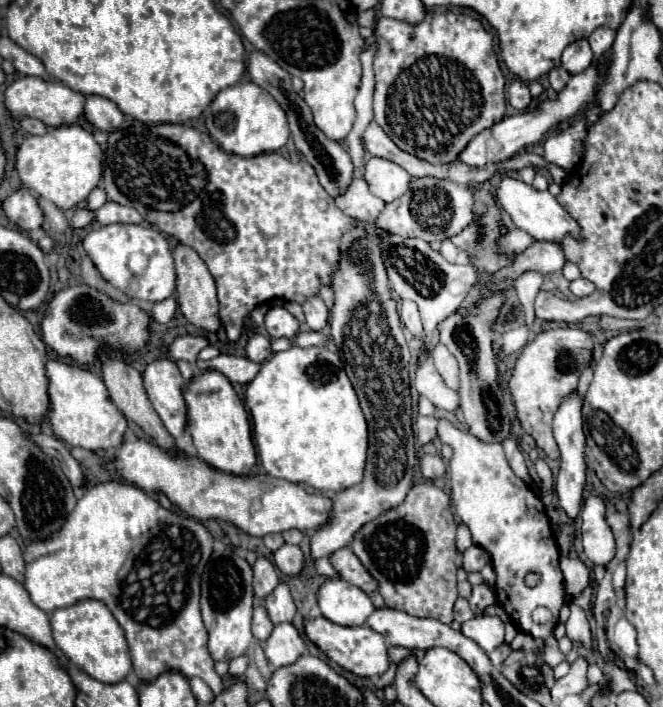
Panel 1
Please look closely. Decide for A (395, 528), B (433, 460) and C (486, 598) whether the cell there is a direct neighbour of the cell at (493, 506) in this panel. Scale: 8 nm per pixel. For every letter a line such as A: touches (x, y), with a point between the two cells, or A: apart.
A: touches (452, 508)
B: touches (446, 468)
C: touches (495, 595)

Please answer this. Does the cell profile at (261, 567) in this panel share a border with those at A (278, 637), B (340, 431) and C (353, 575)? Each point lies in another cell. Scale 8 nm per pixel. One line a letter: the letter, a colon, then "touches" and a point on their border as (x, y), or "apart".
A: apart
B: apart
C: apart

